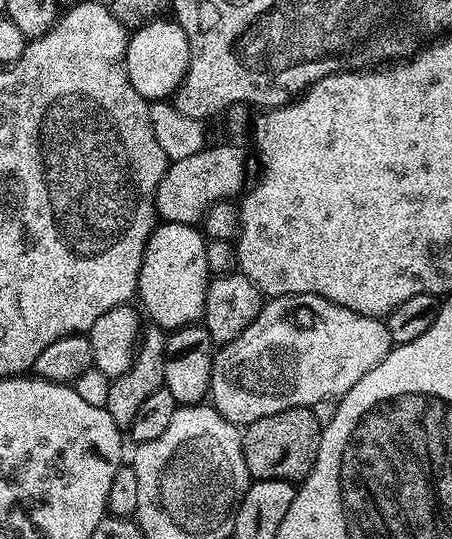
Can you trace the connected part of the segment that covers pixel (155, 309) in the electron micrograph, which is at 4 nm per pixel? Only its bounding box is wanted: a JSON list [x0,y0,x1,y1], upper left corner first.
[136,223,210,330]

